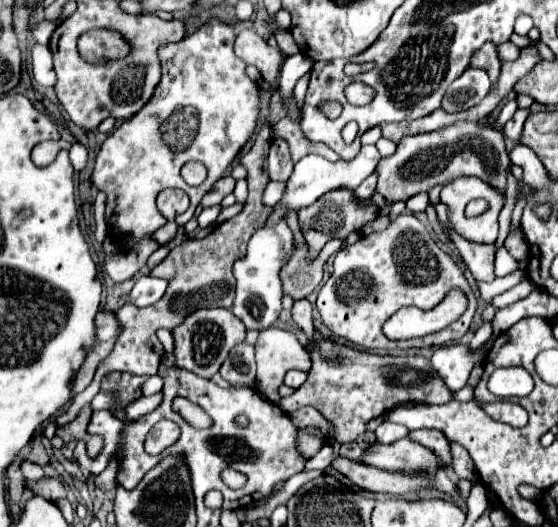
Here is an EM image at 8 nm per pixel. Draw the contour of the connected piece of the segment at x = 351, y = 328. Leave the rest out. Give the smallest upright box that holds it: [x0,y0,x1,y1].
[317,214,477,352]

